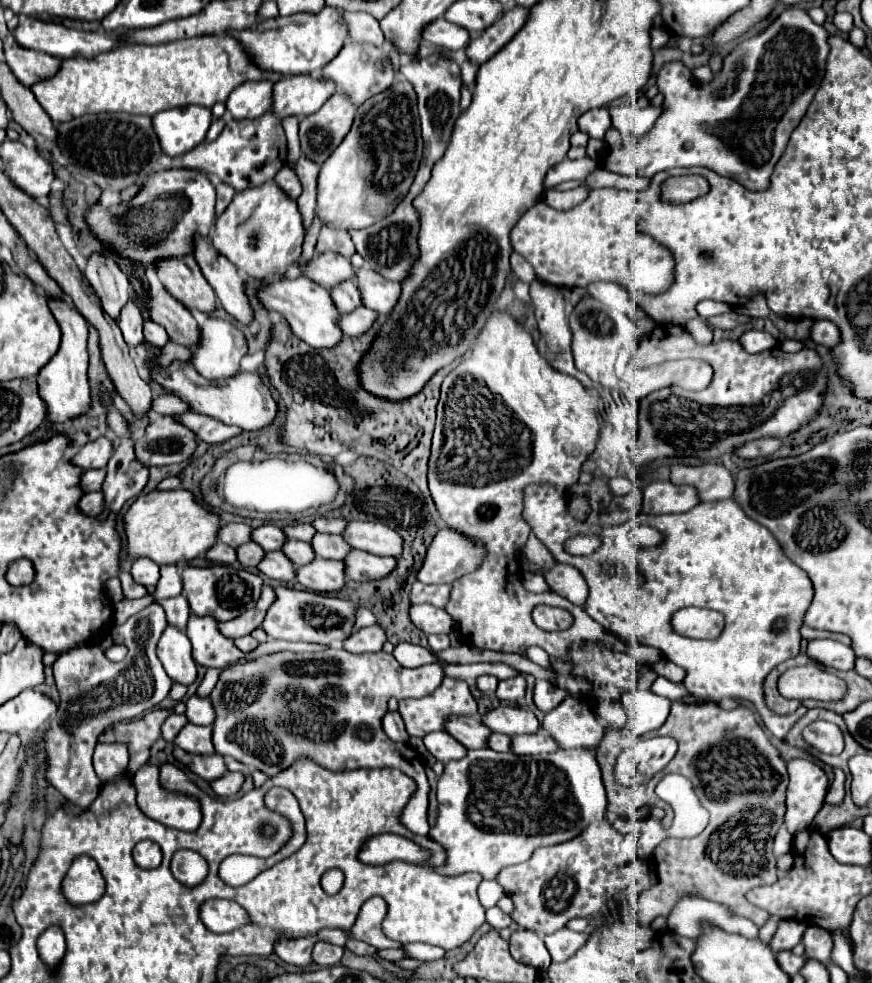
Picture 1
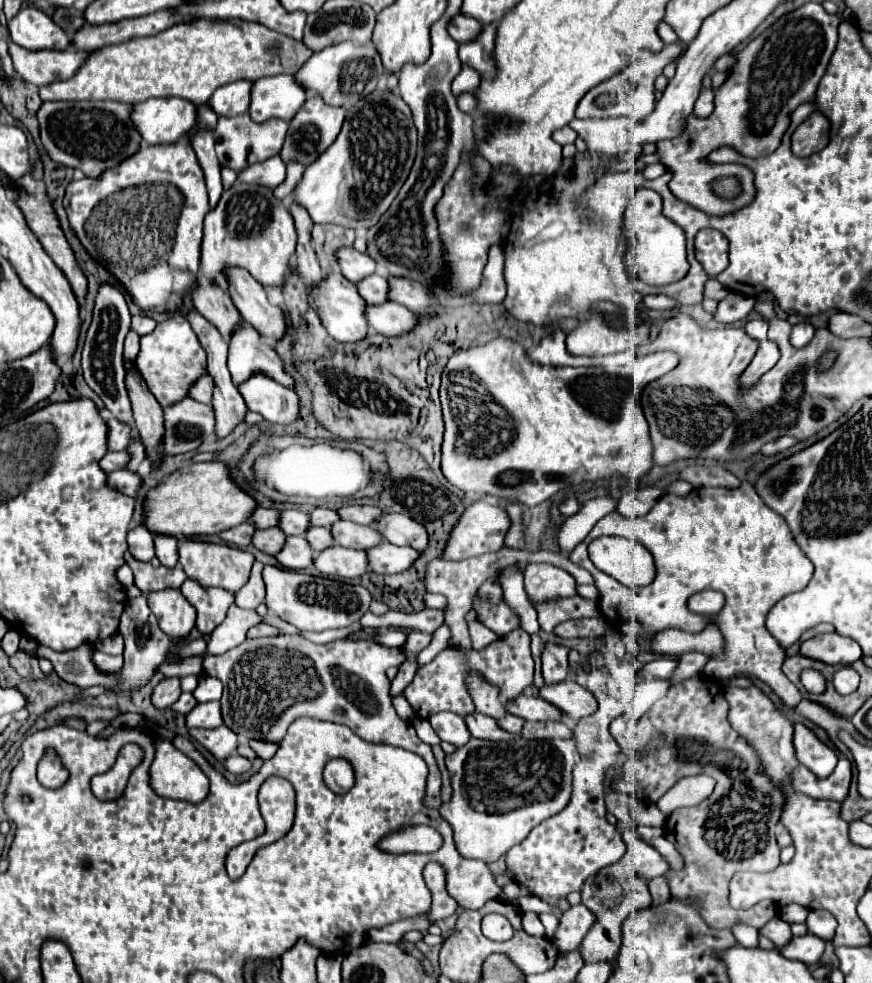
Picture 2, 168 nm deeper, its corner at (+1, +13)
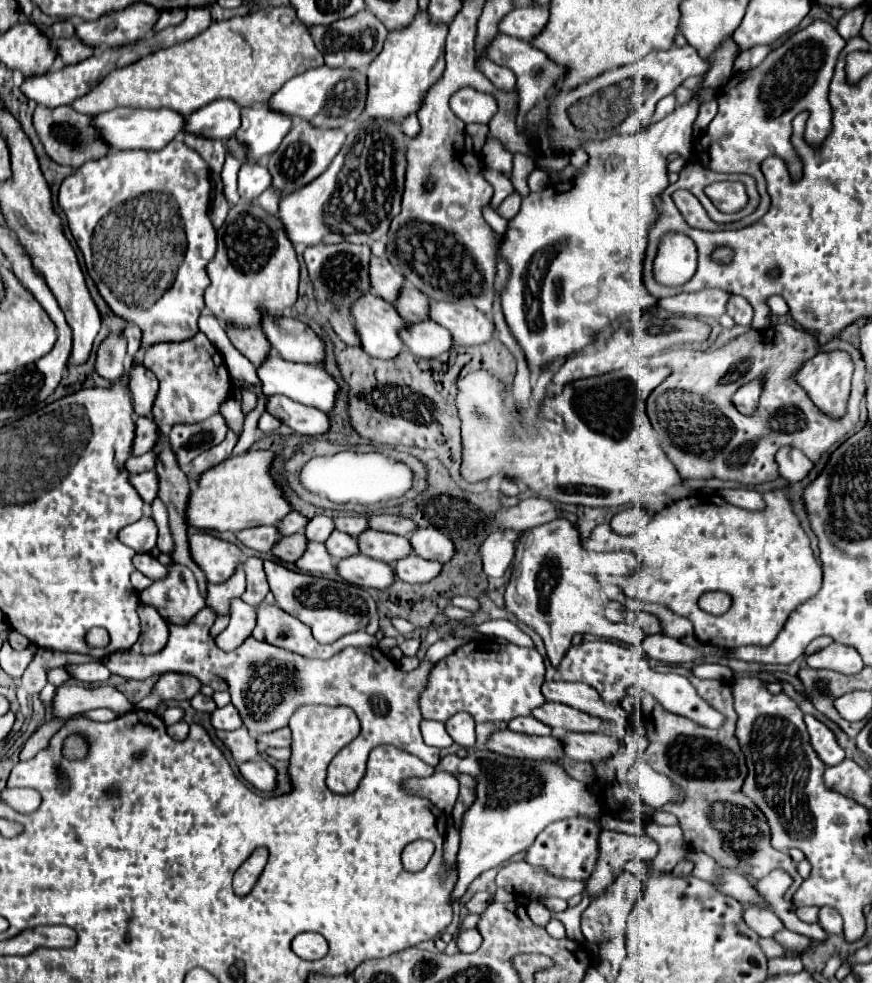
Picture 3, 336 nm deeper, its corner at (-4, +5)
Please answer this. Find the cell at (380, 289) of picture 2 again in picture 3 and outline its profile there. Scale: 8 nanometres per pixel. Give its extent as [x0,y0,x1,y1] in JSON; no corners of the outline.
[397,283,429,323]

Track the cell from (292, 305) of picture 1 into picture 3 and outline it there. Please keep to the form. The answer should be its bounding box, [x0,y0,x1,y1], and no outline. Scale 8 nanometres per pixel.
[351,293,409,359]

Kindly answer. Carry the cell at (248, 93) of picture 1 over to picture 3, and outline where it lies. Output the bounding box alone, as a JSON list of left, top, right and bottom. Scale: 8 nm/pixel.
[183,99,241,141]

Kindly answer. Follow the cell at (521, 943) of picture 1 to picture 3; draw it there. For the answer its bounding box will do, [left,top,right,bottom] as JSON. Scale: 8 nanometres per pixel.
[527,901,551,925]

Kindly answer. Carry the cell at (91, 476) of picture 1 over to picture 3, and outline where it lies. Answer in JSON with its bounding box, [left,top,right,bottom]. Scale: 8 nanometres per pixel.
[125,451,157,473]

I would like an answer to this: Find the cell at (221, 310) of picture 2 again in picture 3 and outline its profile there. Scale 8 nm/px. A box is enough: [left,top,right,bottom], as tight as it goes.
[227,327,271,367]

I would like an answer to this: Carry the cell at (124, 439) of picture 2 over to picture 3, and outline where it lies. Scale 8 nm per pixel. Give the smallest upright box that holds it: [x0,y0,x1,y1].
[133,417,159,455]

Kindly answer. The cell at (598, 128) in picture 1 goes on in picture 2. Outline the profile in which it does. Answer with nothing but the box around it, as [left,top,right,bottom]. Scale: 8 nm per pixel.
[576,45,680,121]

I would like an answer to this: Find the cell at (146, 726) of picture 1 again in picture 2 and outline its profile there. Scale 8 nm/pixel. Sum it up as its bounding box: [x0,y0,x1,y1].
[152,677,180,709]

